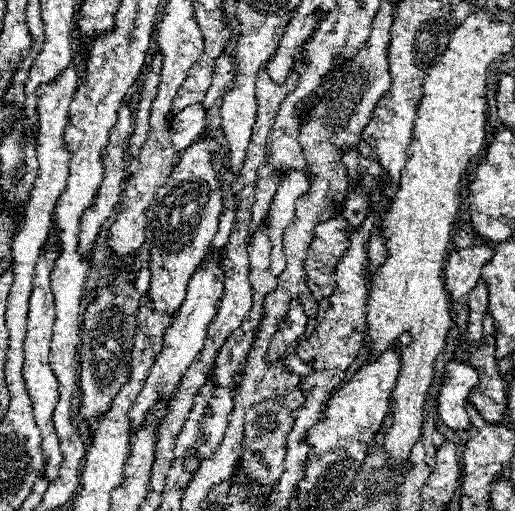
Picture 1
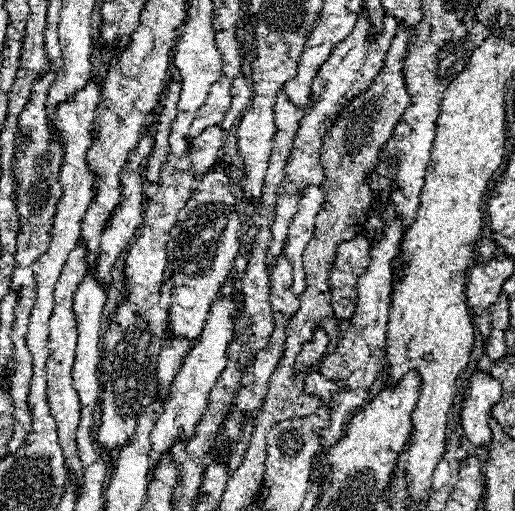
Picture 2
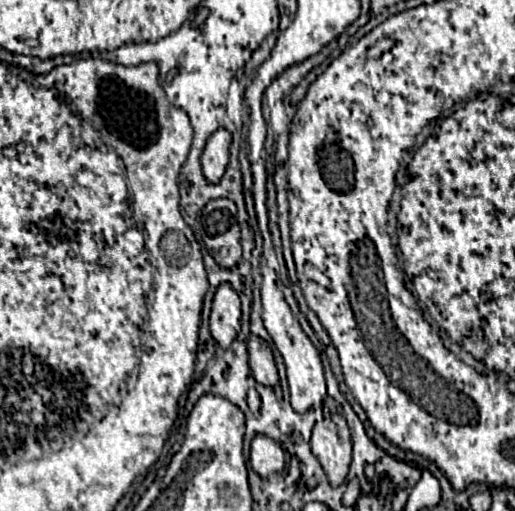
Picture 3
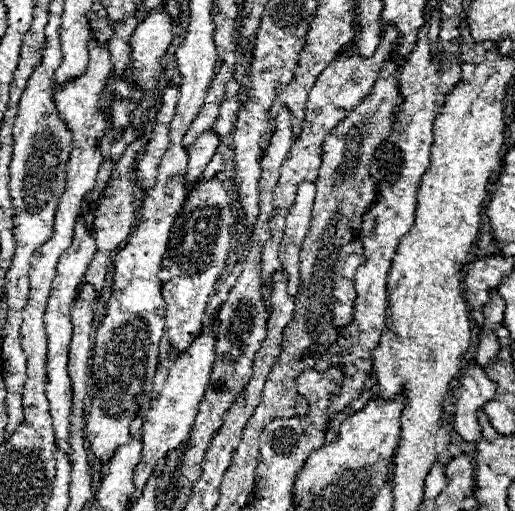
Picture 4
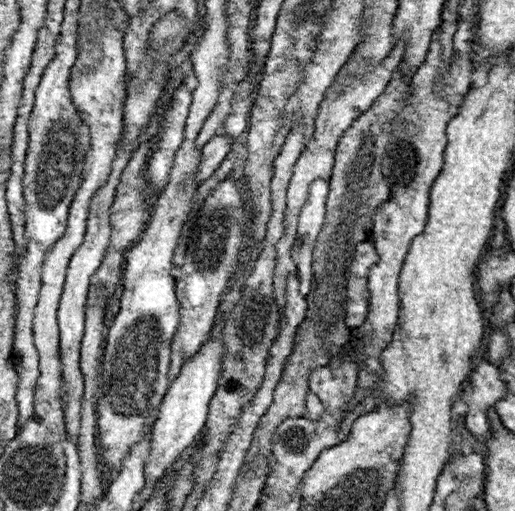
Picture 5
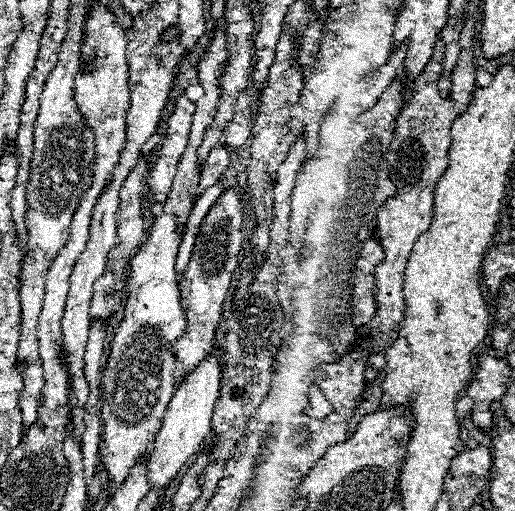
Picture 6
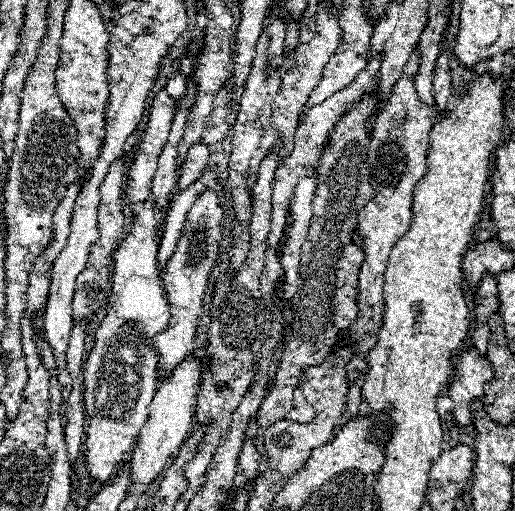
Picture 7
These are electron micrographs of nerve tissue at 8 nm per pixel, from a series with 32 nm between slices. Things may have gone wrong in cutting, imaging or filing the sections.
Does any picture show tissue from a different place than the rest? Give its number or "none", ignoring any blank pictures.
3

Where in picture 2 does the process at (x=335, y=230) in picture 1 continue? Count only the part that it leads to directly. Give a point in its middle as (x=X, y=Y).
(x=354, y=256)

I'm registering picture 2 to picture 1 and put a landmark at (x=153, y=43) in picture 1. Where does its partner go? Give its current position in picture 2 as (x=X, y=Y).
(x=172, y=64)

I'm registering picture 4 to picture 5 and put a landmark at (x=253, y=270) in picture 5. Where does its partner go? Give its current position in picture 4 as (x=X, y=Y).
(x=240, y=271)

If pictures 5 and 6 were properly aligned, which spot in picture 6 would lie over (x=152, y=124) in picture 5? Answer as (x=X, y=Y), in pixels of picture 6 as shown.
(x=157, y=131)

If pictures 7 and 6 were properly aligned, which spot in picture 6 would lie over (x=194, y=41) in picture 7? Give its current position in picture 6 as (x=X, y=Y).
(x=213, y=47)

